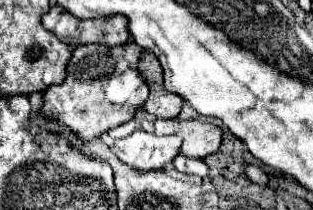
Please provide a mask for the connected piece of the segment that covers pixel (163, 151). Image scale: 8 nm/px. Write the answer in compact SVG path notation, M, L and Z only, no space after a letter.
M136 130L130 136L116 140L112 144L112 152L130 168L140 172L160 170L166 162L180 152L182 138L178 136L156 136L144 130Z

